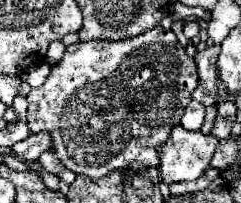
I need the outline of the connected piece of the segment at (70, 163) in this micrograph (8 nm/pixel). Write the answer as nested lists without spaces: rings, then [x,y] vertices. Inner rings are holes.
[[[163,27],[149,29],[127,41],[73,43],[65,49],[61,61],[51,67],[47,81],[27,95],[27,121],[33,133],[47,131],[53,135],[53,151],[67,169],[91,179],[99,179],[109,171],[123,169],[131,163],[159,167],[159,145],[163,145],[171,135],[171,129],[179,125],[195,87],[197,67],[193,57],[185,53],[177,35]]]

